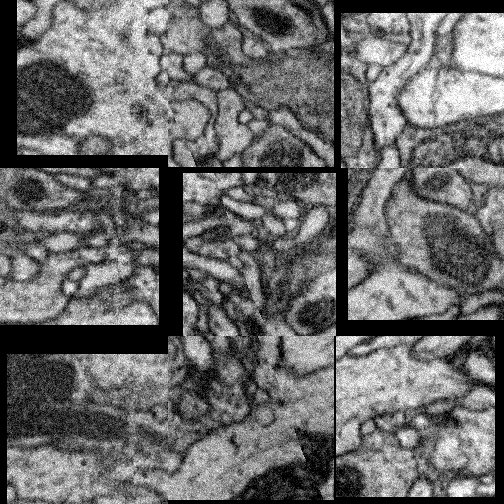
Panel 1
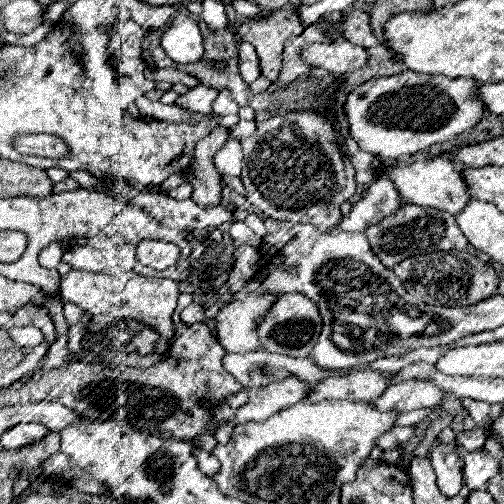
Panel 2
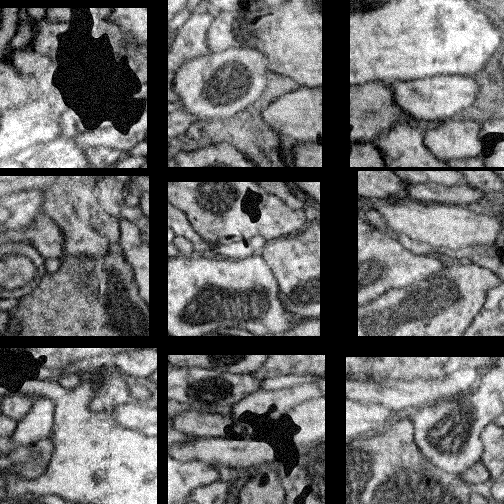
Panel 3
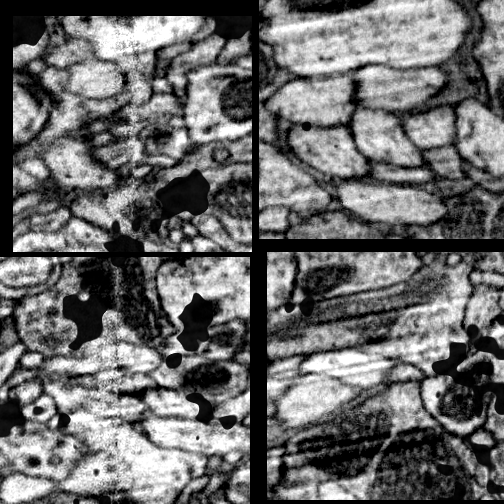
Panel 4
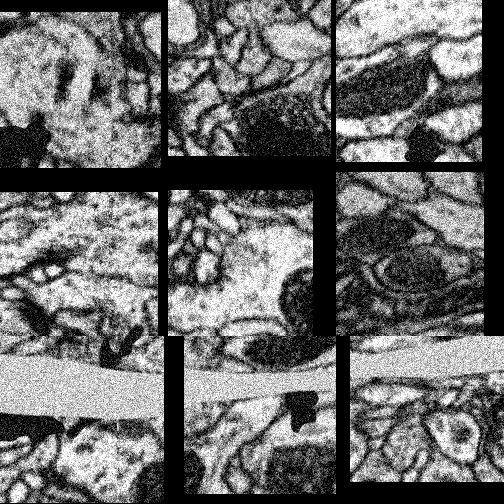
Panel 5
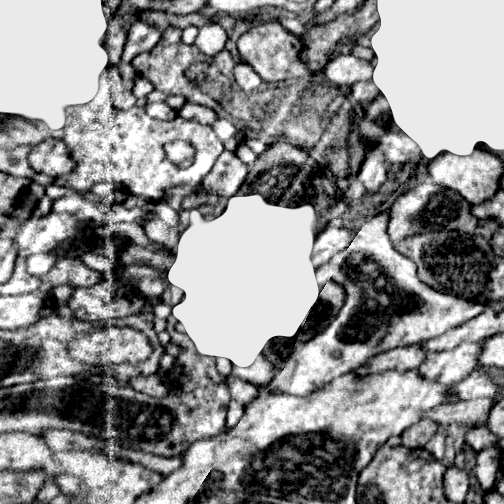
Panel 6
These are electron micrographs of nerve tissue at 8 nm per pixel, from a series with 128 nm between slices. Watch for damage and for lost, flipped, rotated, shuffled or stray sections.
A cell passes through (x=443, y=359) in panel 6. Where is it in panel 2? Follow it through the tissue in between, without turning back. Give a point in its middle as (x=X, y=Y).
(x=412, y=395)

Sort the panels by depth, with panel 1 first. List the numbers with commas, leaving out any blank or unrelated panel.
1, 6, 2, 5, 3, 4

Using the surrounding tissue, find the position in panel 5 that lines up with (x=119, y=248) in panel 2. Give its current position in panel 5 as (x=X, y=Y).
(x=108, y=255)

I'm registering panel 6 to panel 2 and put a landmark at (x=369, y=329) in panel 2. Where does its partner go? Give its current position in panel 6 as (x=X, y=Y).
(x=379, y=315)

